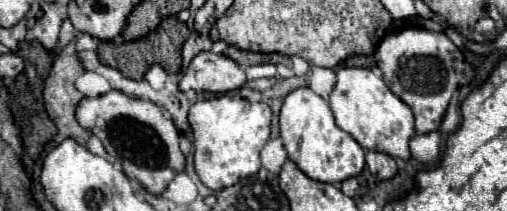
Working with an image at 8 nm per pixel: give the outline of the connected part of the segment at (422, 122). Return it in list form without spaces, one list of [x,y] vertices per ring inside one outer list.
[[[406,28],[386,36],[378,45],[375,56],[384,82],[412,108],[416,134],[438,130],[454,90],[470,84],[476,76],[476,68],[466,62],[460,48],[456,48],[444,32],[430,32],[424,28]]]

